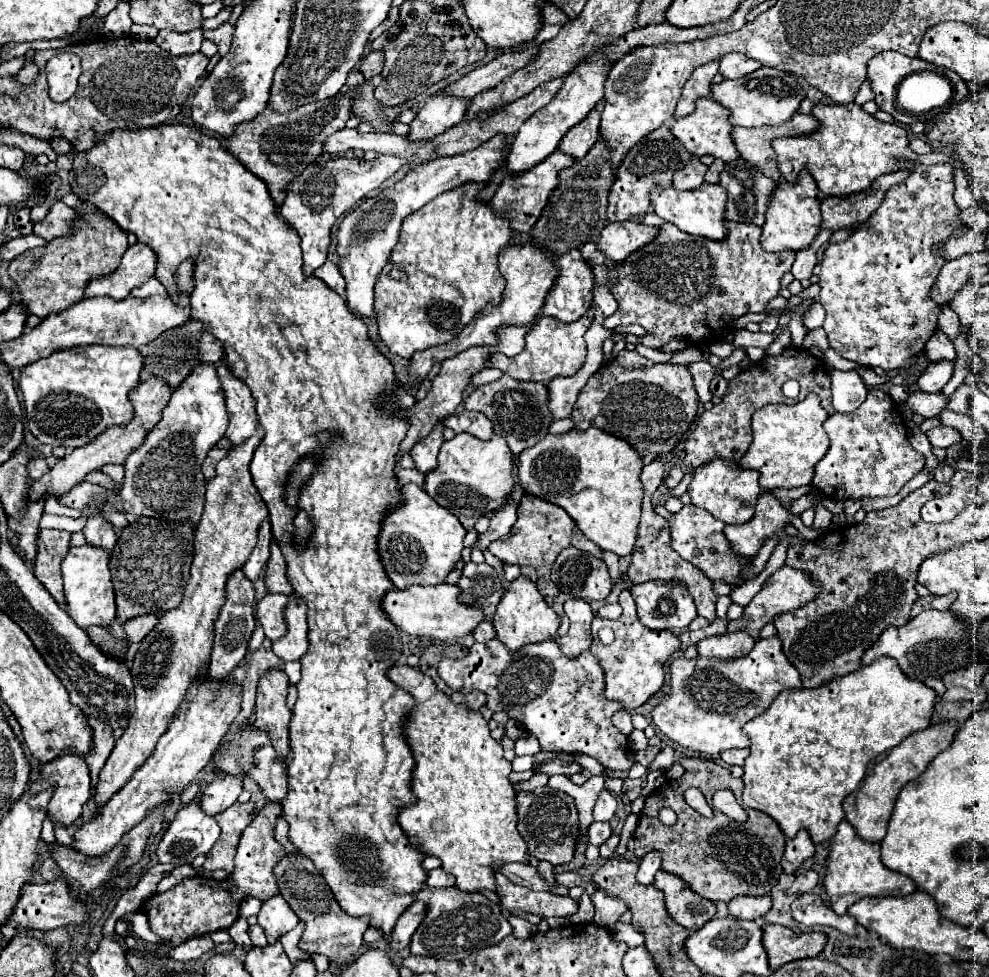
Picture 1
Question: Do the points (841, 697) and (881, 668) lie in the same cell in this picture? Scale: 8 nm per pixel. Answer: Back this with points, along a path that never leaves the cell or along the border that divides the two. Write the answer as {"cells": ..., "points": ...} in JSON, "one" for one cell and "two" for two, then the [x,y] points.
{"cells":"one","points":[[868,692]]}

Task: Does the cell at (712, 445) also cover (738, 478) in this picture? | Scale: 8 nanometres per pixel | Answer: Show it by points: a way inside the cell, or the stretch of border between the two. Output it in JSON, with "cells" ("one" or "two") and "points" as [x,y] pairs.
{"cells":"two","points":[[694,469],[698,468],[700,465],[703,465],[704,463],[714,460],[715,458],[724,458],[727,460],[738,462]]}

